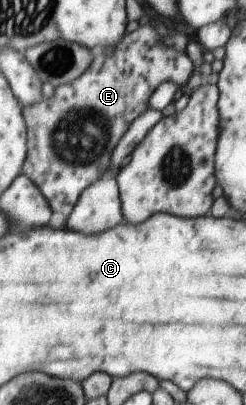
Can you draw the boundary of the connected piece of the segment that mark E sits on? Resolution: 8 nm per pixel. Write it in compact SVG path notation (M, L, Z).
M150 25L134 27L134 31L125 35L114 49L111 56L98 55L90 68L74 82L56 87L50 98L25 107L29 127L29 157L26 158L23 173L41 187L42 194L53 207L54 215L64 216L66 220L76 208L82 193L110 171L114 150L129 132L134 120L150 109L150 94L154 88L162 82L182 86L192 74L192 62L186 53L162 46L160 34L156 34Z

